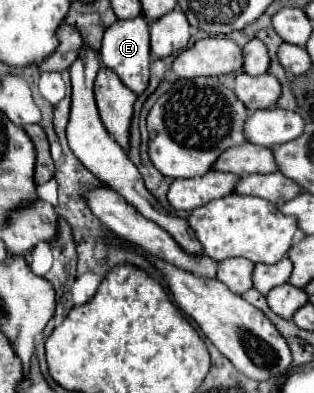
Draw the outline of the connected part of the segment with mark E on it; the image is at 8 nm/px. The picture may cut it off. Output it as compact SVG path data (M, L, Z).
M138 16L134 20L114 22L102 38L100 56L104 66L116 72L124 86L128 86L134 94L142 94L148 88L148 78L150 78L150 36L146 20Z

